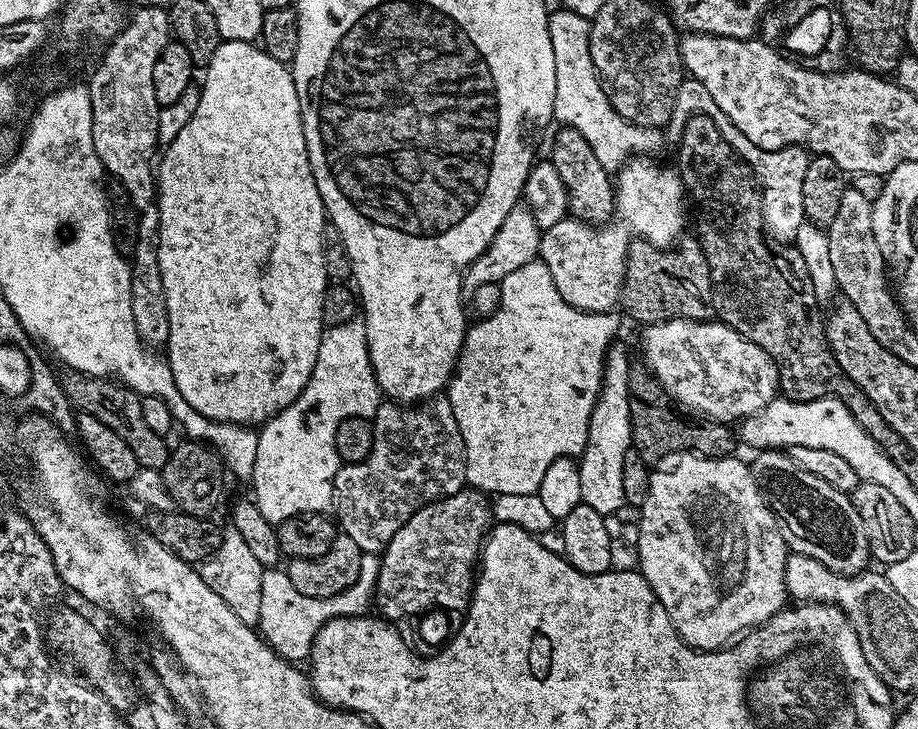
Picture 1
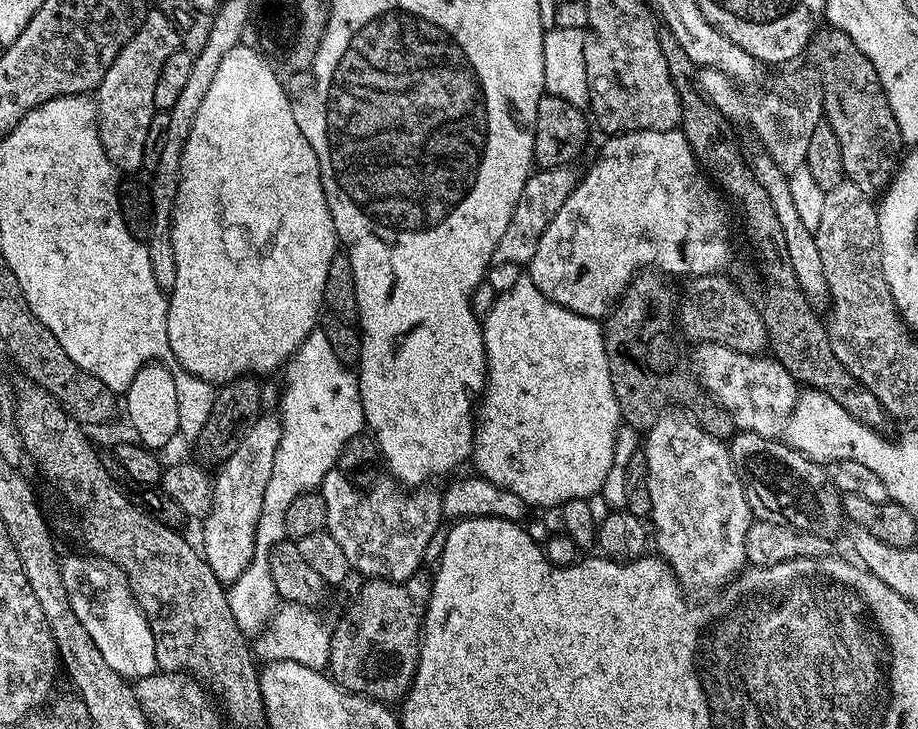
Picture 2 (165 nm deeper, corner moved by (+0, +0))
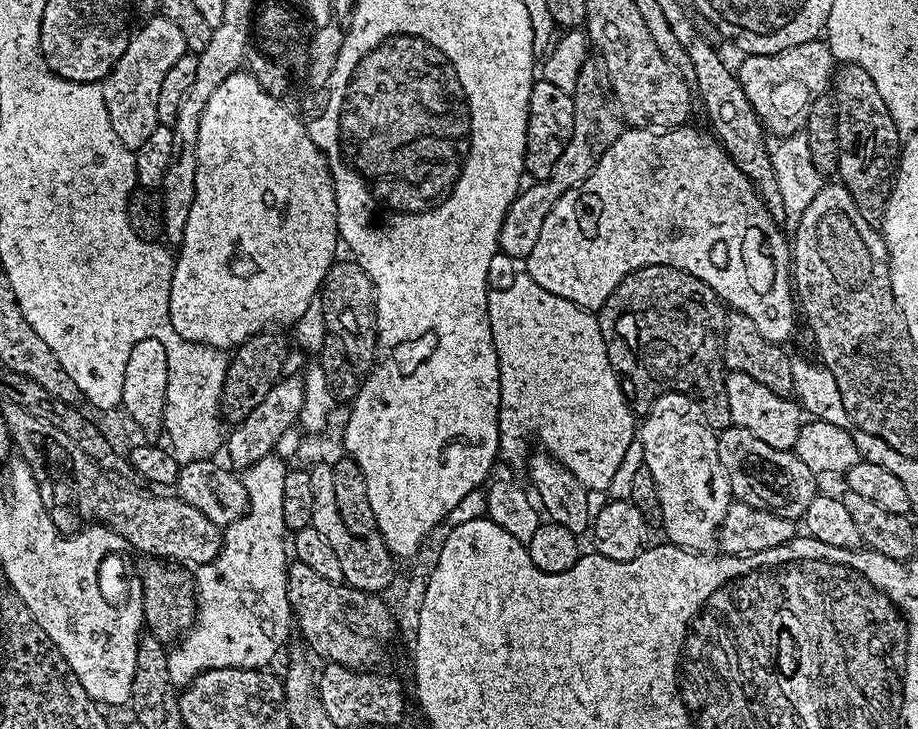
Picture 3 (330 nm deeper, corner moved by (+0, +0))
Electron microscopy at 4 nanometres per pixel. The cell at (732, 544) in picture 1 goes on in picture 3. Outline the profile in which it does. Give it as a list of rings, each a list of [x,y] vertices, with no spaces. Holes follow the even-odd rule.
[[[668,392],[665,396],[660,396],[652,403],[652,409],[643,417],[638,428],[638,438],[644,447],[644,464],[654,474],[654,486],[658,486],[658,502],[662,502],[662,531],[665,532],[667,543],[677,544],[680,548],[686,548],[690,552],[707,553],[711,544],[715,545],[718,540],[720,524],[726,518],[728,508],[734,503],[732,487],[728,481],[726,470],[722,466],[722,458],[718,458],[717,433],[709,428],[700,417],[700,405],[691,396],[684,396],[680,392]]]

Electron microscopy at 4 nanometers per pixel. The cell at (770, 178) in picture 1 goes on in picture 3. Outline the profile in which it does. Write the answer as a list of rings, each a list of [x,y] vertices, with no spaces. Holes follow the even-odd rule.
[[[823,39],[811,40],[808,44],[782,50],[773,56],[745,55],[740,69],[734,75],[739,80],[750,106],[758,114],[761,124],[773,137],[797,135],[808,121],[810,106],[819,96],[829,91],[834,57],[831,48]]]

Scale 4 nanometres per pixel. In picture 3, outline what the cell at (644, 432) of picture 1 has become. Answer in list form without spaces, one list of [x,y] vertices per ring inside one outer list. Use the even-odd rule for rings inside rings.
[[[665,264],[639,268],[610,294],[610,298],[598,309],[598,319],[610,366],[620,379],[620,388],[633,413],[647,414],[657,398],[668,392],[680,392],[684,396],[691,396],[700,405],[702,419],[709,428],[723,430],[733,427],[724,385],[726,369],[722,355],[721,333],[726,323],[726,308],[716,291],[706,286],[706,282],[694,278],[694,274],[686,270]]]

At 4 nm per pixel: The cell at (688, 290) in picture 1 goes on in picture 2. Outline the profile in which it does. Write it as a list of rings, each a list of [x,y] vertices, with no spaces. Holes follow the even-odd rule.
[[[724,274],[698,276],[687,281],[684,288],[684,318],[680,320],[681,331],[702,344],[721,344],[730,350],[760,354],[768,348],[766,326],[758,314],[755,303],[748,300],[724,277]]]

